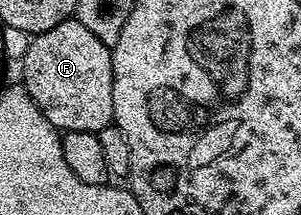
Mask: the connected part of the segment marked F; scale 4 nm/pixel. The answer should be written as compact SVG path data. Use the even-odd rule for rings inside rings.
M69 18L53 26L50 30L35 35L31 39L26 53L22 56L21 83L26 85L28 94L36 106L52 122L52 126L63 133L84 130L99 132L110 125L114 118L112 110L112 51L111 45L100 42L88 26L84 26L77 18Z

